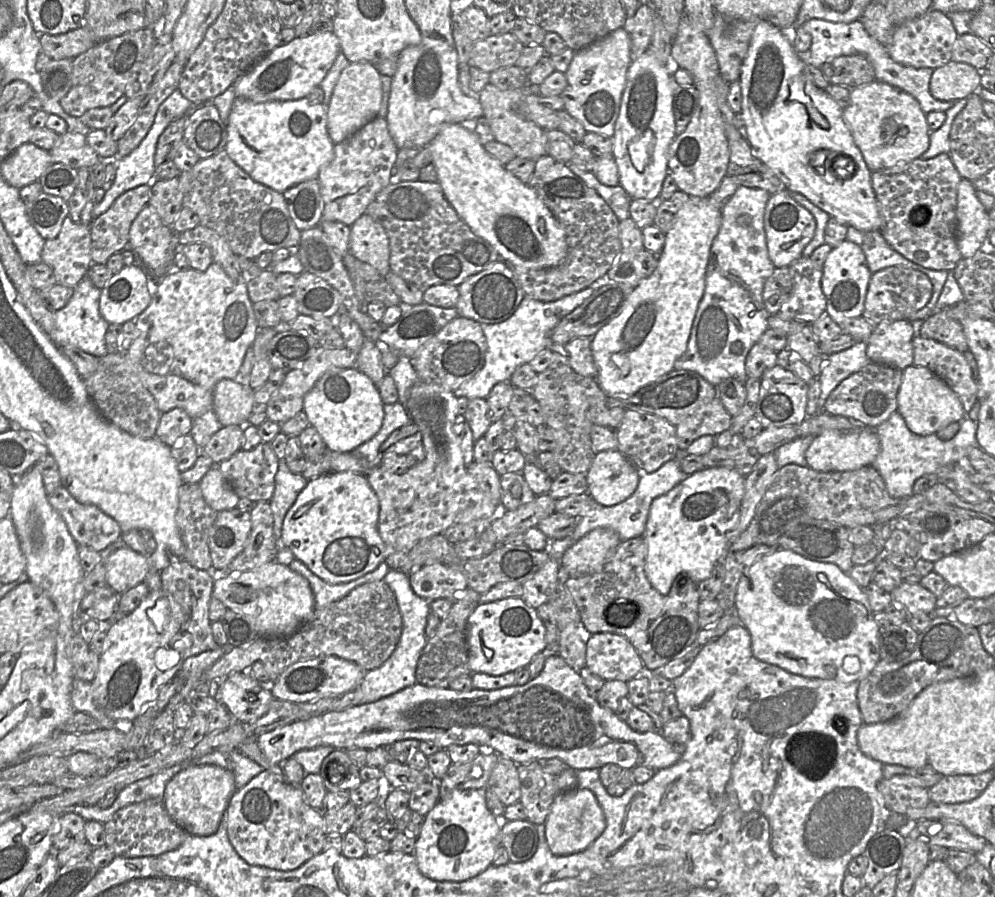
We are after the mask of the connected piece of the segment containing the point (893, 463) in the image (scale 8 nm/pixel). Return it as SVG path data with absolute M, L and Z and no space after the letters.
M896 411L875 429L880 443L880 452L870 466L880 474L891 497L911 496L914 483L918 478L934 475L940 467L953 465L967 458L967 450L970 447L979 447L976 440L977 423L965 417L959 424L958 433L952 439L942 441L936 434L928 436L913 434Z

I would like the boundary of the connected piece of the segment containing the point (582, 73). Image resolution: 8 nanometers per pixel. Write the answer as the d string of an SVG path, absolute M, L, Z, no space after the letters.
M624 28L612 31L606 37L575 52L564 73L567 85L561 97L564 110L579 121L586 132L613 137L631 61L631 40Z

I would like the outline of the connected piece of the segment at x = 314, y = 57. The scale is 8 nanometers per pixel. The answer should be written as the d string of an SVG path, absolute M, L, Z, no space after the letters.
M333 31L296 36L287 44L277 45L255 66L235 81L233 89L236 97L249 99L253 102L296 100L306 97L314 87L320 85L340 51L340 41Z

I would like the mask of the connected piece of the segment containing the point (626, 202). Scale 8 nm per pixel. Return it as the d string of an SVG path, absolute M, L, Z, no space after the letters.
M570 162L565 164L588 187L594 189L604 199L619 221L630 218L629 206L632 198L620 185L614 187L605 186L597 180L592 172L584 171Z

